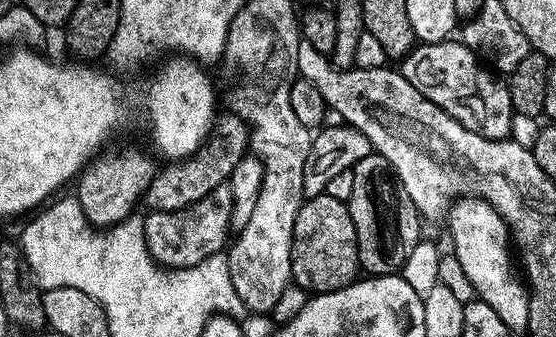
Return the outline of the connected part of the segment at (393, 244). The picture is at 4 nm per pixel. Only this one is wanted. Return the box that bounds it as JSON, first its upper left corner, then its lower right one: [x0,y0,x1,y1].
[347,154,423,276]

